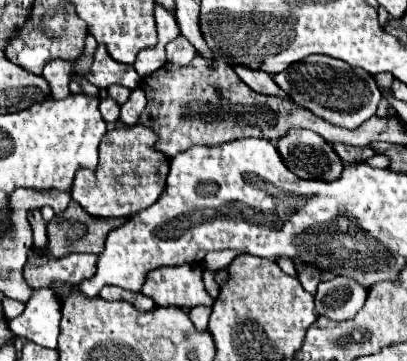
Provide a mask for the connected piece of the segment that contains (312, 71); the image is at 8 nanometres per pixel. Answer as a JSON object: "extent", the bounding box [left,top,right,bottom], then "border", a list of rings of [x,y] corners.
{"extent":[273,56,383,128],"border":[[[307,56],[301,62],[295,62],[291,68],[275,74],[273,80],[277,86],[281,86],[281,90],[285,90],[285,94],[289,94],[293,102],[341,128],[357,128],[375,116],[379,100],[383,98],[369,72],[361,68],[353,70],[349,64],[329,56]]]}

